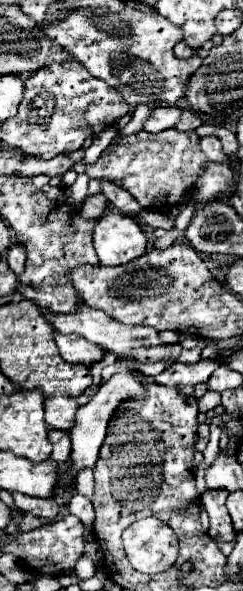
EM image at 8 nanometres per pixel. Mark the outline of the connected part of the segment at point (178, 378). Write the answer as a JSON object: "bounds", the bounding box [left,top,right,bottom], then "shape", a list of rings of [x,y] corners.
{"bounds":[150,358,218,388],"shape":[[[202,358],[196,364],[172,364],[162,374],[150,378],[150,382],[162,384],[162,386],[172,386],[172,388],[196,386],[196,384],[206,382],[210,378],[210,374],[216,370],[216,366],[218,366],[216,360],[208,360],[208,358]]]}

